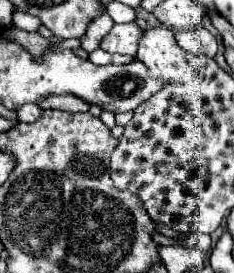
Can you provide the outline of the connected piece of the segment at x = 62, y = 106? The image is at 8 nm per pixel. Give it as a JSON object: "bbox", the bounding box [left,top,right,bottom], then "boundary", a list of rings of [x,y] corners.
{"bbox":[40,96,90,112],"boundary":[[[50,96],[40,102],[40,108],[44,110],[64,110],[64,112],[88,112],[90,104],[76,96]]]}

